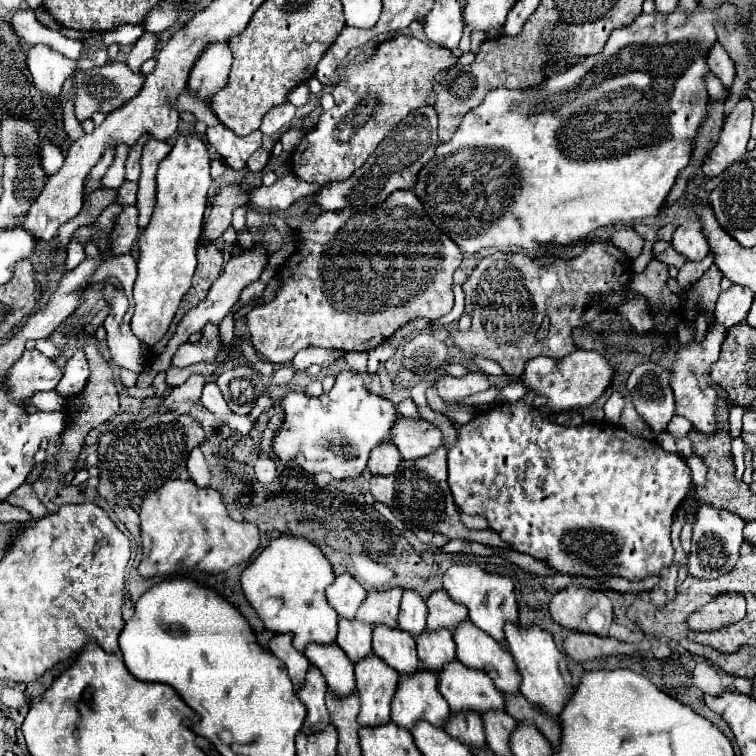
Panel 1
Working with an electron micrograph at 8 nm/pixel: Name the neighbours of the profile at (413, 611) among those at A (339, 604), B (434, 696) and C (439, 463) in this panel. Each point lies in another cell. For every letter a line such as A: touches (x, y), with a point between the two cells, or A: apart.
A: apart
B: apart
C: apart

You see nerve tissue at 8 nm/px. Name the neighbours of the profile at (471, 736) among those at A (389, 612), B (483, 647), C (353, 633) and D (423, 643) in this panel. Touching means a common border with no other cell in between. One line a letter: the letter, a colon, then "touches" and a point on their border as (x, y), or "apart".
A: apart
B: apart
C: apart
D: apart

